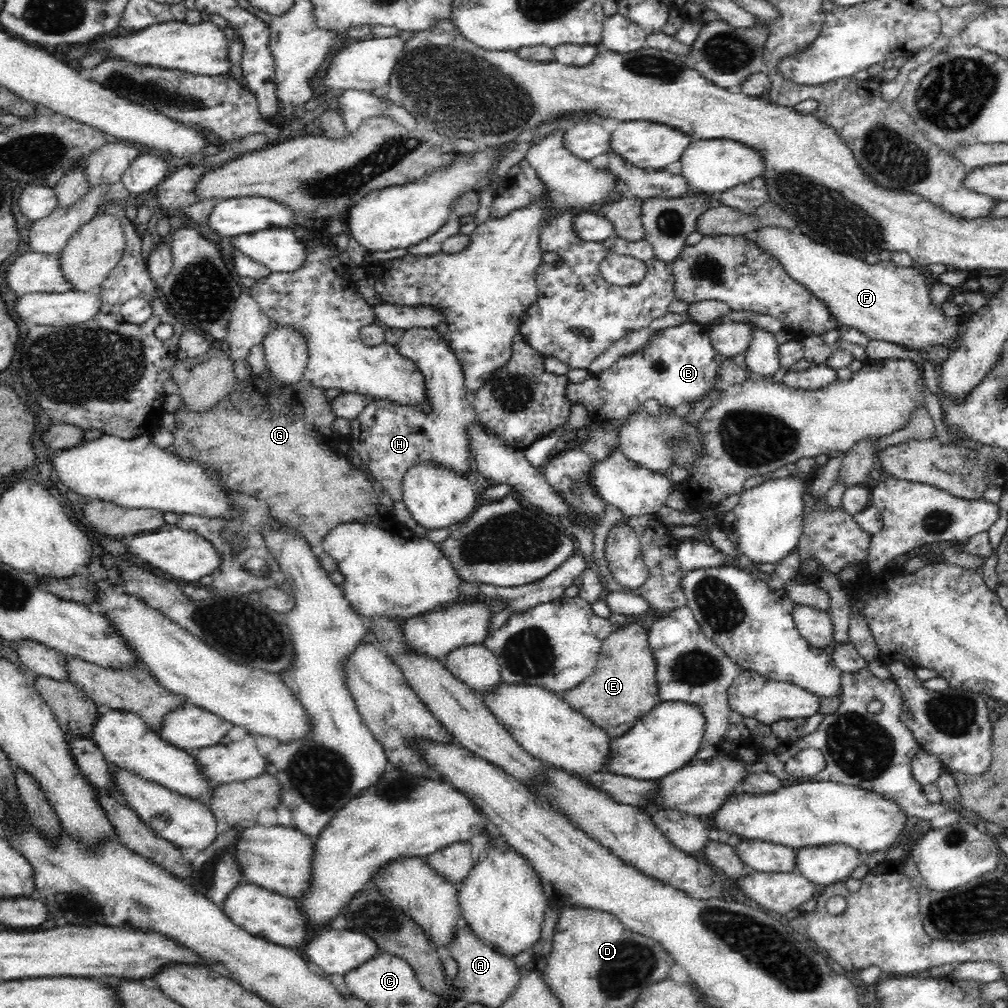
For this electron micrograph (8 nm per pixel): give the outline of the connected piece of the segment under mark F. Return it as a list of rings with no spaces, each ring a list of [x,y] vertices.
[[[764,226],[752,237],[754,241],[758,241],[760,247],[780,259],[790,277],[826,301],[826,305],[830,307],[830,311],[834,313],[841,327],[860,330],[869,340],[898,344],[912,352],[928,352],[941,347],[952,353],[962,346],[965,322],[962,318],[958,318],[958,315],[946,316],[942,305],[930,299],[930,288],[926,287],[928,280],[916,271],[914,266],[898,266],[892,261],[881,259],[876,264],[868,264],[866,261],[833,251],[830,247],[812,240],[798,230],[789,231],[785,228]]]

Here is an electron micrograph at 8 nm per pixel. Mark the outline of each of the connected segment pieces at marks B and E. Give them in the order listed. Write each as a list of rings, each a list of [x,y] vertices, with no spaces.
[[[694,321],[658,330],[658,332],[652,333],[652,336],[648,336],[648,340],[642,348],[633,351],[632,354],[620,356],[610,368],[606,368],[598,374],[590,373],[579,384],[567,384],[565,386],[566,403],[572,407],[582,405],[592,422],[610,419],[624,420],[628,413],[638,408],[639,405],[644,406],[650,400],[673,409],[686,402],[696,403],[713,390],[714,382],[718,379],[718,370],[727,360],[714,348],[710,332],[711,324],[703,325]]]
[[[626,623],[604,640],[590,678],[561,695],[573,709],[603,728],[613,739],[632,728],[660,702],[656,671],[656,659],[647,641],[647,631],[639,623]]]

